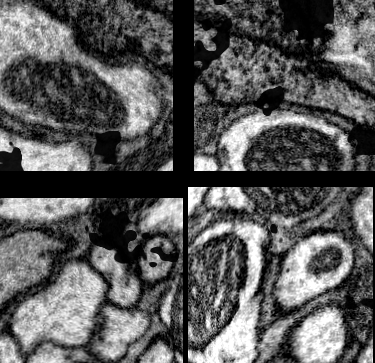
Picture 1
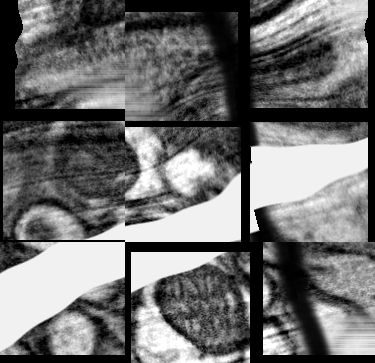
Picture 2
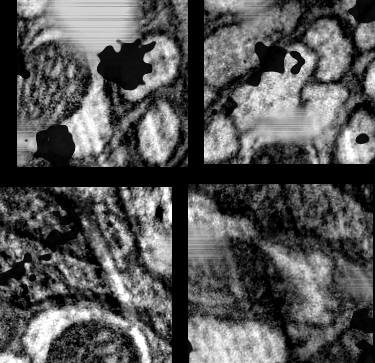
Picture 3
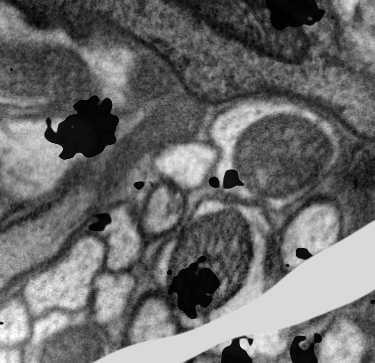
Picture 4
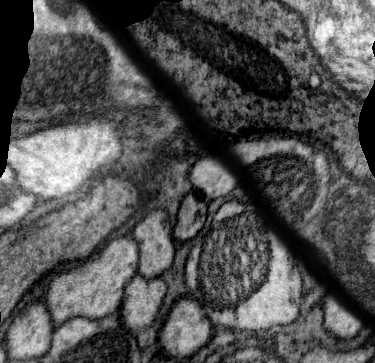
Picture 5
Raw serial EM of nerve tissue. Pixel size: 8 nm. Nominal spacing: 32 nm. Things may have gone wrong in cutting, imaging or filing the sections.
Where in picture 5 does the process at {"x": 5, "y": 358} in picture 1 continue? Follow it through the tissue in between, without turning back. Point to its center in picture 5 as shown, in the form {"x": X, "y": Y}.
{"x": 28, "y": 337}

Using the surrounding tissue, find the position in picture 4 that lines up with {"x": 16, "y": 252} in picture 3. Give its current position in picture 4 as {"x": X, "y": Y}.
{"x": 218, "y": 53}

